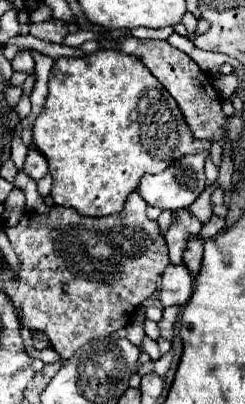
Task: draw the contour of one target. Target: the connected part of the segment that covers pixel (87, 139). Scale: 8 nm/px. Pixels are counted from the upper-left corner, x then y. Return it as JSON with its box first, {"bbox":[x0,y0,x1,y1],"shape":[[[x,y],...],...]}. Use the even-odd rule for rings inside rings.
{"bbox":[32,49,218,217],"shape":[[[100,49],[84,57],[60,57],[54,61],[42,115],[38,115],[32,127],[32,143],[44,151],[48,159],[50,175],[54,177],[50,191],[54,203],[74,207],[78,213],[90,217],[122,211],[126,197],[138,187],[144,173],[160,173],[182,155],[206,151],[206,179],[214,183],[218,177],[218,167],[212,163],[210,155],[210,143],[192,137],[176,101],[160,87],[160,81],[140,59],[114,49]]]}

